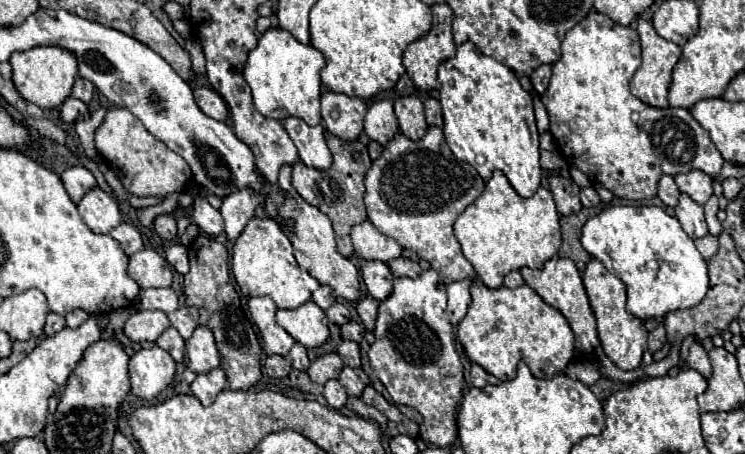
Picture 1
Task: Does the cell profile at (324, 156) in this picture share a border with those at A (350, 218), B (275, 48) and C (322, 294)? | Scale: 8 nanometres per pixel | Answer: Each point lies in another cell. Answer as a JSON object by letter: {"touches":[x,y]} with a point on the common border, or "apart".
{"A":{"touches":[328,149]},"B":{"touches":[301,119]},"C":"apart"}

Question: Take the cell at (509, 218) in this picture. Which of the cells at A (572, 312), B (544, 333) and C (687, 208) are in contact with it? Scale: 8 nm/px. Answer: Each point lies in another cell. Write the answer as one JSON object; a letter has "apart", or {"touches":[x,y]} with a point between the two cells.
{"A":{"touches":[541,265]},"B":{"touches":[488,287]},"C":"apart"}

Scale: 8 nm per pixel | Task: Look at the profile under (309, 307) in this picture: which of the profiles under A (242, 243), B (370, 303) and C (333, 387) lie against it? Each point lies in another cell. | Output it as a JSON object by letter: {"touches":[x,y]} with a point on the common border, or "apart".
{"A":{"touches":[295,307]},"B":"apart","C":"apart"}

